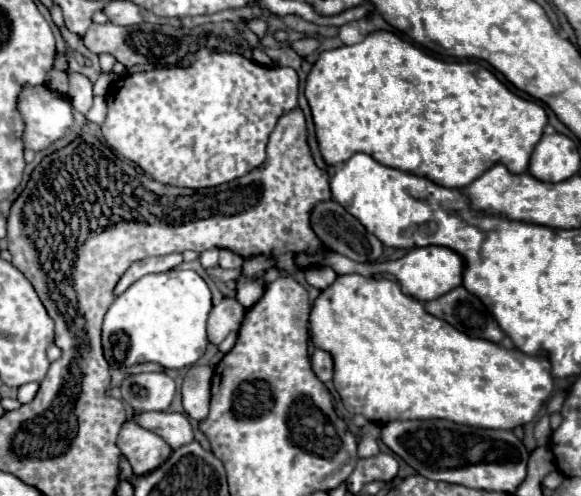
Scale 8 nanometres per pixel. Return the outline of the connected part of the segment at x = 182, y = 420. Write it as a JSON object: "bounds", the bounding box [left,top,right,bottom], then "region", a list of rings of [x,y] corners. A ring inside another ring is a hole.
{"bounds":[132,411,192,449],"region":[[[134,411],[132,421],[148,431],[160,435],[172,449],[188,445],[192,441],[192,427],[182,413],[166,411]]]}

